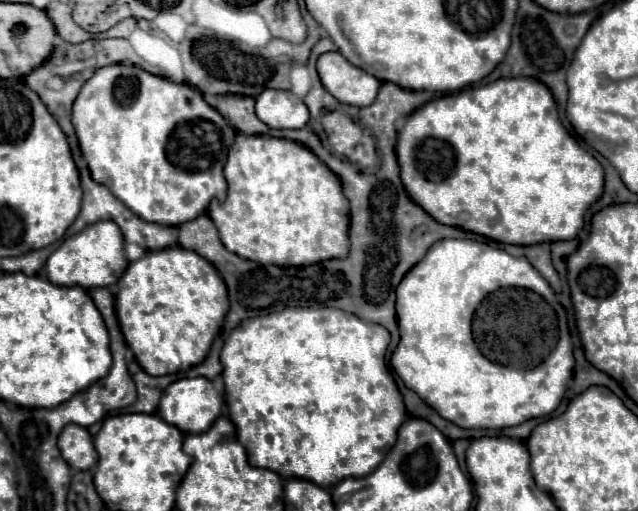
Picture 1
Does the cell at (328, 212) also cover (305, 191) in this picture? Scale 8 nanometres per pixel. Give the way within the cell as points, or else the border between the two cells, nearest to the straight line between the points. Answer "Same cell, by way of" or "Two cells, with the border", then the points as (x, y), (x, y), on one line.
Same cell, by way of (329, 203)

